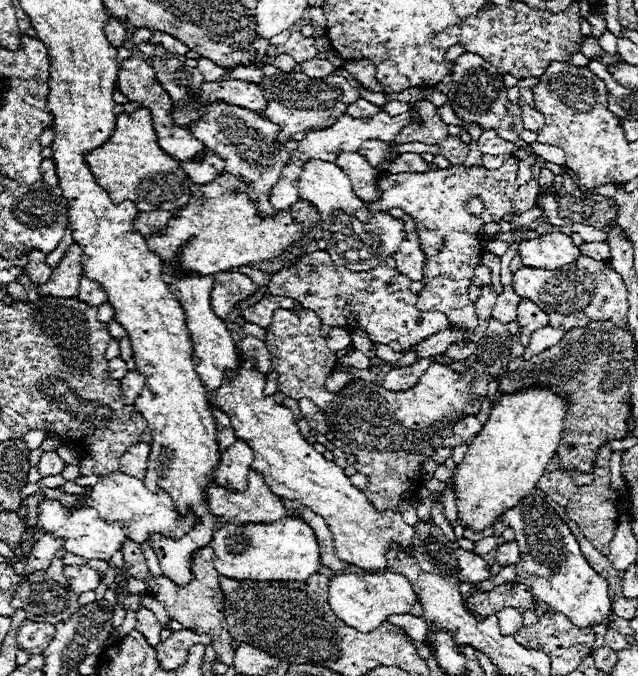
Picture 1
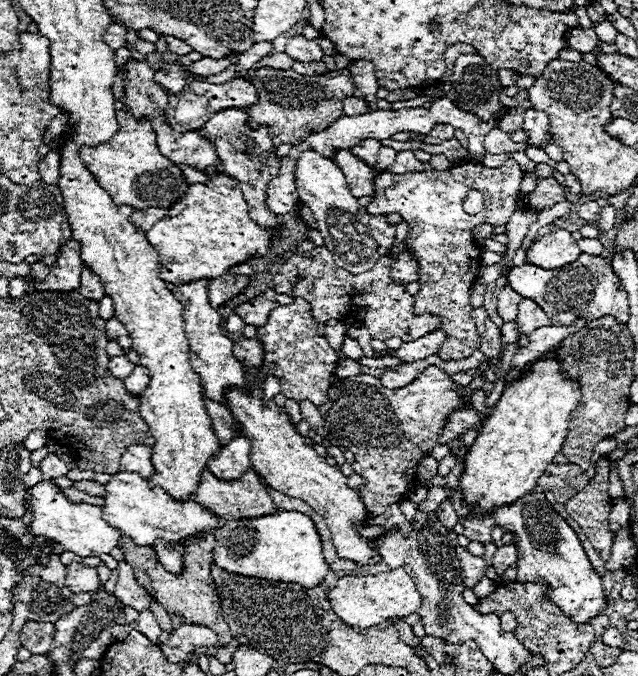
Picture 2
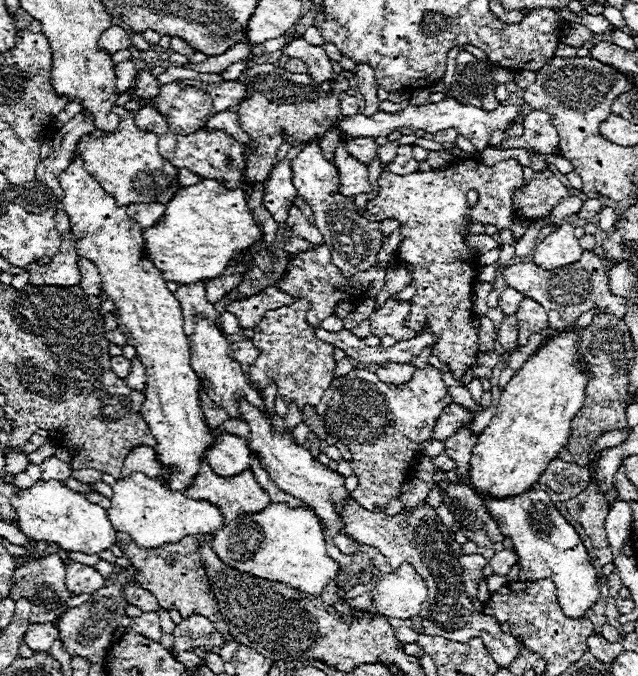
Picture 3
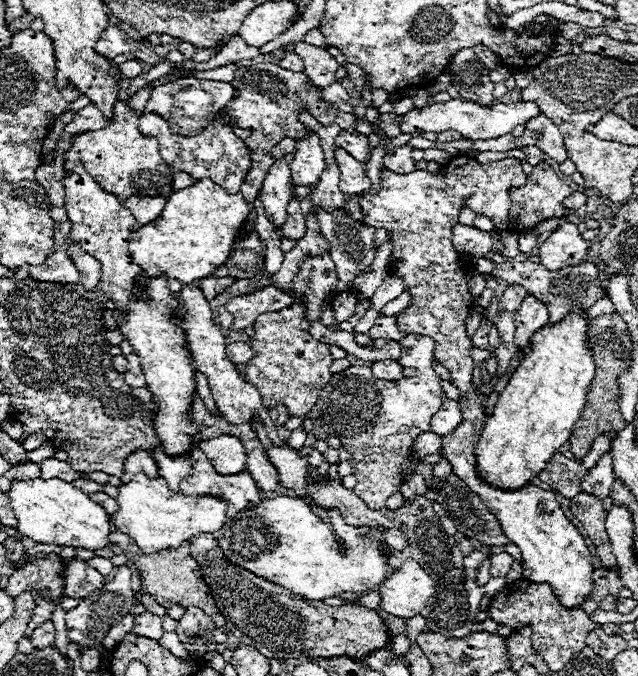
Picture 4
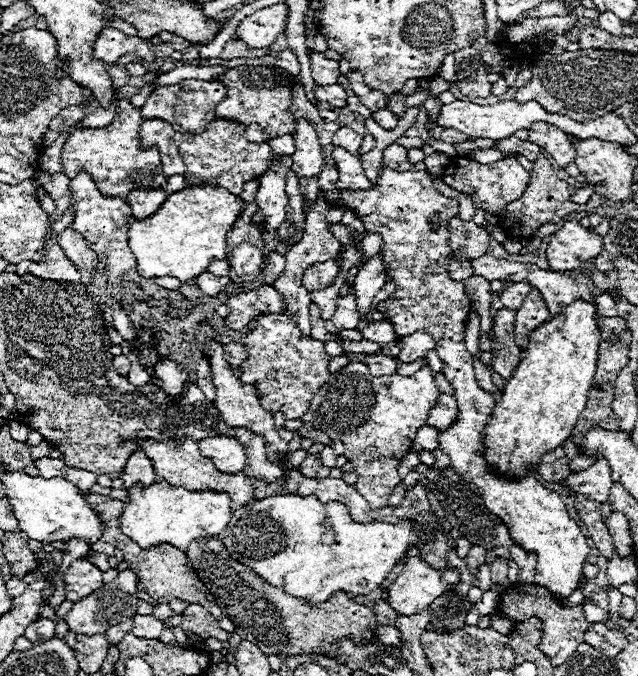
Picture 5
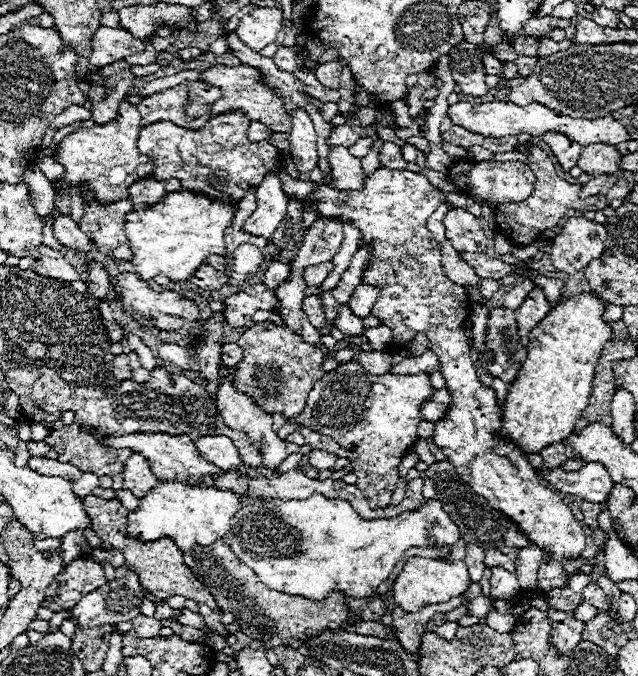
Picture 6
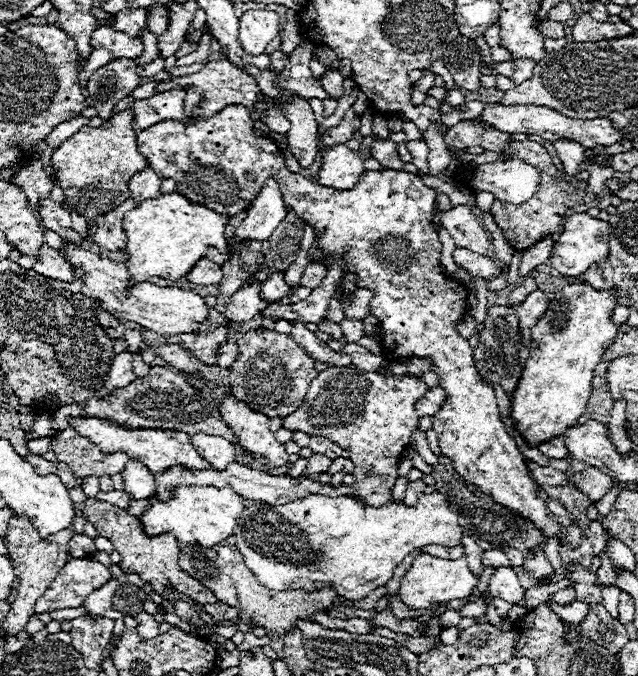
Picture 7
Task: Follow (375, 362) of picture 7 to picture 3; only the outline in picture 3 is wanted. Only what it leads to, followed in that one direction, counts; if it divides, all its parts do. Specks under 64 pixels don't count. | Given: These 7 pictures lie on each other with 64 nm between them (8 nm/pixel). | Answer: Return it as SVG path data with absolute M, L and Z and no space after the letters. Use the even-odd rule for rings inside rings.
M390 362L388 366L380 366L376 370L376 374L382 382L394 384L394 386L408 382L414 376L414 372L416 372L416 366L412 366L412 364L394 364L394 362Z

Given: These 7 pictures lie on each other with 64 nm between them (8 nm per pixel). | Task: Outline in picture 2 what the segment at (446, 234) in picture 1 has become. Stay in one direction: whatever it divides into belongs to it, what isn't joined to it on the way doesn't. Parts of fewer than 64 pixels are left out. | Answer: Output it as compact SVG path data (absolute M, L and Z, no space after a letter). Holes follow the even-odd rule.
M506 160L500 168L486 168L482 164L462 164L448 170L428 170L428 172L406 172L392 174L380 172L376 176L376 196L374 204L368 206L370 214L388 216L390 212L400 212L410 224L408 248L420 262L420 290L414 302L416 314L442 314L442 326L448 334L446 344L442 344L438 356L442 360L462 360L478 350L478 332L472 320L470 288L480 268L480 248L476 246L472 230L482 224L508 224L516 210L516 196L520 192L522 170L516 160ZM470 190L484 194L484 210L470 216L462 210L462 202Z

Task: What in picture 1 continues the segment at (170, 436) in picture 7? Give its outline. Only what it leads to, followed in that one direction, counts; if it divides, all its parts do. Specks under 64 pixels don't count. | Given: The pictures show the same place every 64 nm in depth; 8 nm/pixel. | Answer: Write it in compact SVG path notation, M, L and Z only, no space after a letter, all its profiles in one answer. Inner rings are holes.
M250 470L248 474L248 488L246 492L228 492L226 488L218 486L218 484L212 484L208 486L206 490L206 498L208 498L208 504L210 504L210 510L228 520L228 522L240 522L240 524L262 524L262 522L276 522L276 520L282 520L282 518L288 518L288 516L298 516L302 518L302 514L294 508L286 508L282 504L282 500L270 492L270 488L264 484L264 480L260 478L258 472ZM238 518L238 520L234 520Z

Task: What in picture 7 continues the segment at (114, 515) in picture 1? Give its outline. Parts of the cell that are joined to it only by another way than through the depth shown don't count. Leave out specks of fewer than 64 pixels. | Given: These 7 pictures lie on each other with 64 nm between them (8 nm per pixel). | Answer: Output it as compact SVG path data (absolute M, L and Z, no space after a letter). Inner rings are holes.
M178 486L174 496L168 502L156 498L156 494L148 500L148 508L142 516L138 516L142 530L146 536L174 534L180 548L200 544L200 546L216 546L226 540L236 526L236 518L242 512L242 496L236 494L230 486L214 488L214 486Z

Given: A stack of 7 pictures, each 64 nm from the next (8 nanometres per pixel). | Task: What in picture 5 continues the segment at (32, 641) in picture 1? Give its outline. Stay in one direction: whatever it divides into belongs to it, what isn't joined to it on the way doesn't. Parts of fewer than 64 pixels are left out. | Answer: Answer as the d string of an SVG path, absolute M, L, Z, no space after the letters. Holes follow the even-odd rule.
M44 618L38 622L38 642L48 642L54 636L54 622Z

